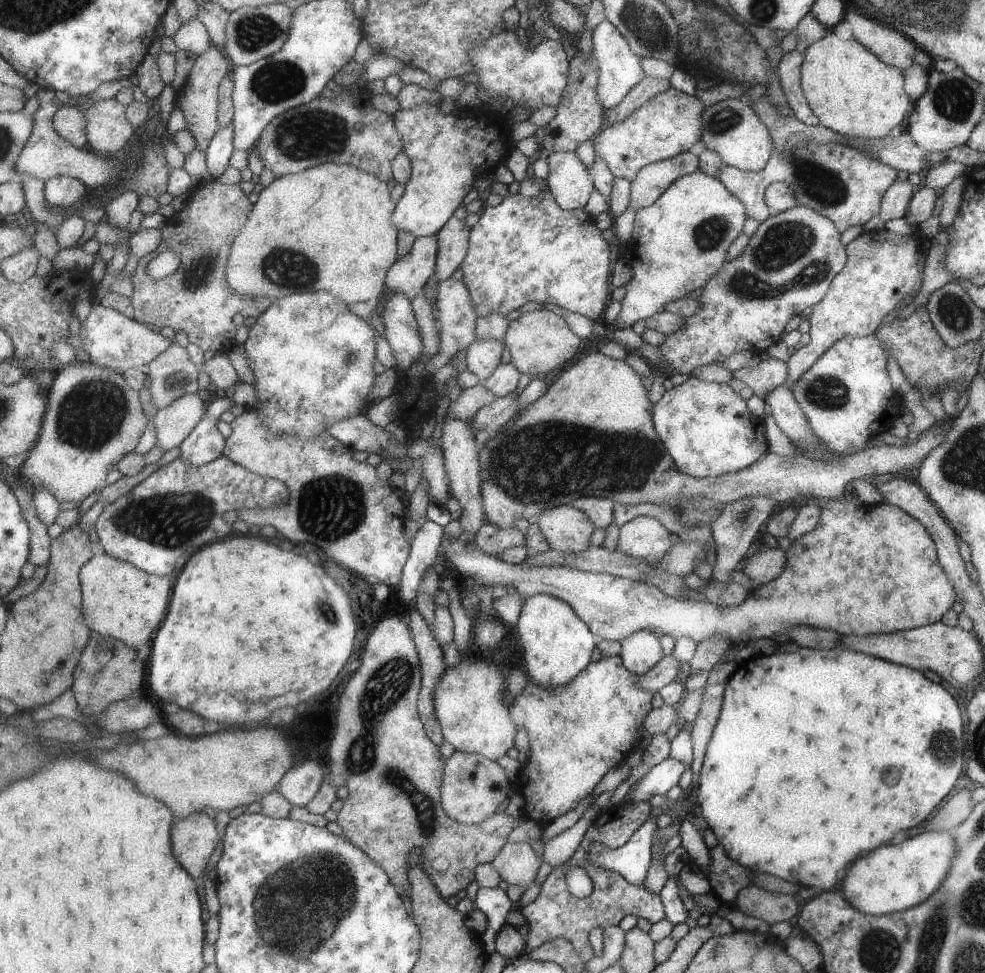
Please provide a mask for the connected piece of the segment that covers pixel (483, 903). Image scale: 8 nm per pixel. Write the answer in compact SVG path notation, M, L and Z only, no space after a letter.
M479 887L473 898L475 907L487 917L485 932L481 934L489 945L488 953L494 952L494 938L505 923L506 914L514 904L507 893L499 887Z

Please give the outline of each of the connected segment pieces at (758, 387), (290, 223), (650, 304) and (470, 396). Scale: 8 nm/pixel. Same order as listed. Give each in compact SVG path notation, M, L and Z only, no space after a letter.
M765 357L755 366L733 371L731 377L743 381L743 384L751 388L752 394L763 398L765 390L786 383L787 373L786 362Z
M319 164L313 168L306 168L297 174L286 174L273 181L260 193L254 209L251 211L249 220L238 234L230 254L230 261L226 266L226 277L230 285L244 295L267 297L272 299L283 298L287 294L297 294L297 292L319 292L331 291L336 297L343 299L352 307L359 307L360 304L371 300L383 300L388 294L386 286L386 276L390 268L398 261L398 236L399 229L392 219L397 206L397 202L392 197L392 189L383 179L374 174L361 170L358 166L343 164Z
M697 170L677 177L653 204L639 209L633 219L631 238L621 260L632 270L631 278L624 284L625 294L620 300L620 311L612 330L630 327L639 319L664 311L671 301L704 286L725 262L725 250L730 248L746 222L746 206L723 186L717 178Z
M478 382L475 386L462 389L457 400L450 401L446 414L469 422L478 408L491 404L497 397L482 387Z

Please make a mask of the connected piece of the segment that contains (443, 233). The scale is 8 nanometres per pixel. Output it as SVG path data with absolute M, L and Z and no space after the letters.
M459 206L459 214L455 214L455 217L451 217L447 224L436 235L439 239L439 252L438 252L438 264L436 269L436 276L439 282L447 280L453 274L453 270L457 266L462 264L465 260L463 256L466 256L465 250L469 250L469 228L465 226L465 210L463 206Z

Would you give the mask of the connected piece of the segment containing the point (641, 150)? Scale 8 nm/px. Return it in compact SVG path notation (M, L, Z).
M669 88L645 101L623 121L599 131L593 142L595 155L606 162L613 176L631 182L646 164L684 153L700 140L703 109L697 97Z

